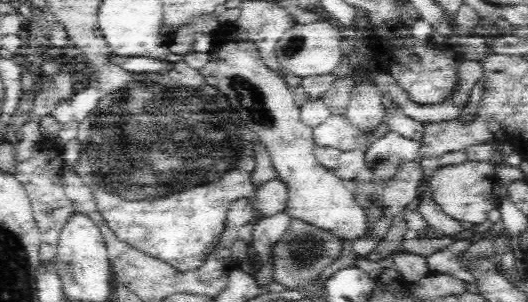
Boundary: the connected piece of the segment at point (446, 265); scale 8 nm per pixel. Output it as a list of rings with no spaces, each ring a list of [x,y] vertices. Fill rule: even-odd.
[[[475,236],[471,240],[465,240],[465,242],[455,242],[447,250],[443,250],[443,252],[437,252],[433,256],[427,256],[429,276],[449,274],[449,276],[459,278],[459,280],[463,280],[467,284],[477,284],[477,280],[473,278],[473,274],[469,274],[469,270],[465,270],[461,266],[461,260],[457,260],[463,252],[467,252],[471,248],[473,240],[475,240]]]

